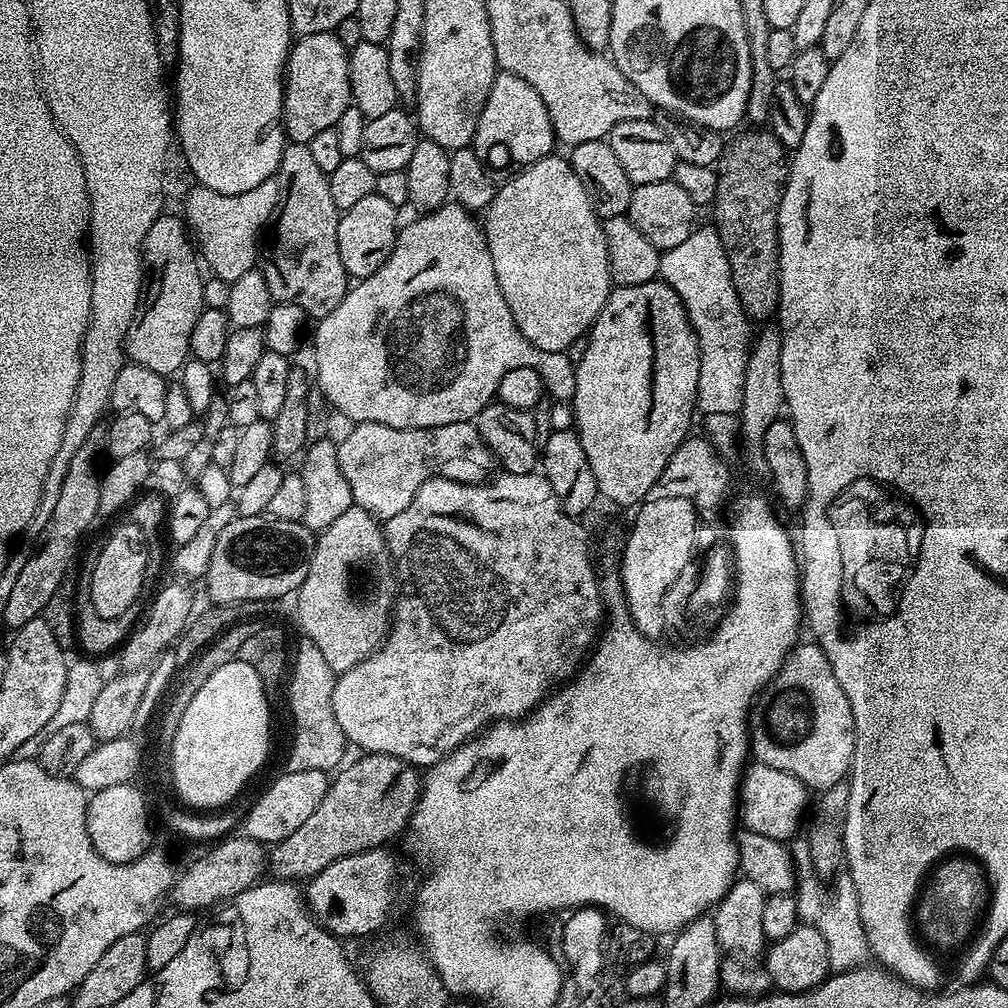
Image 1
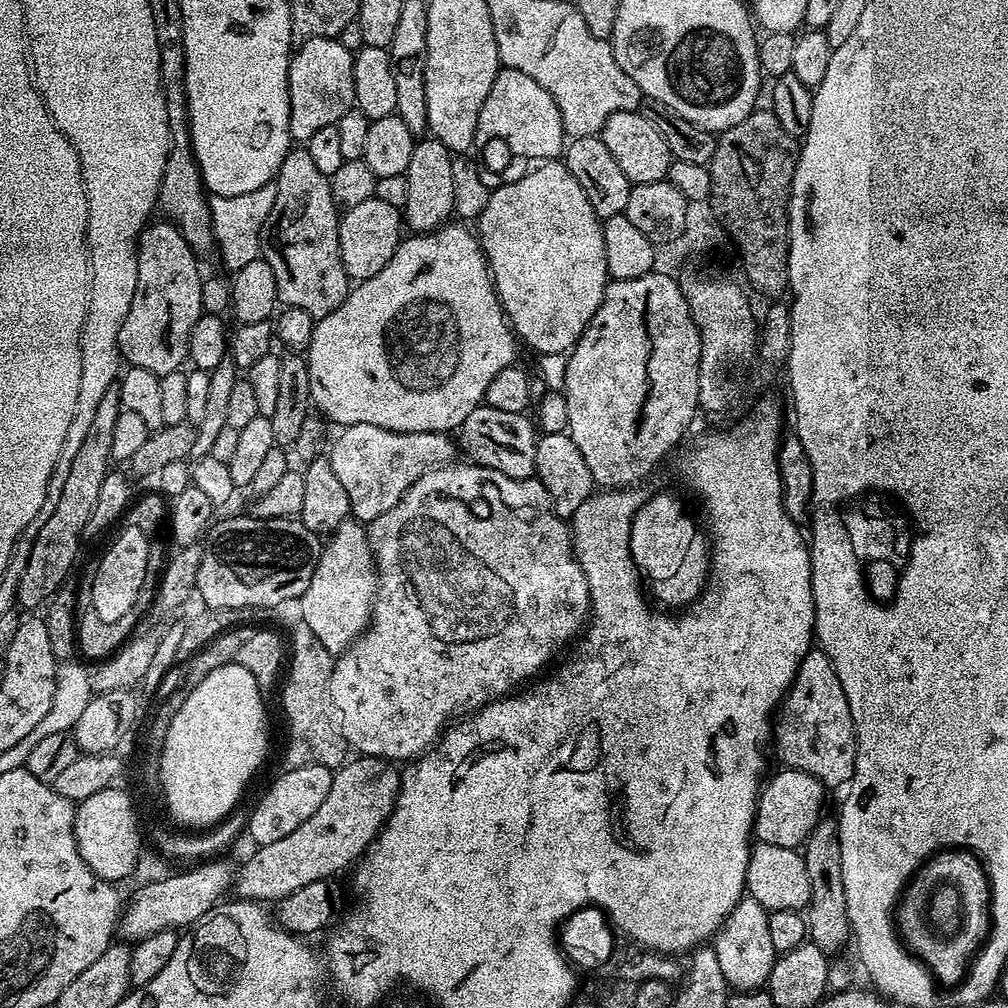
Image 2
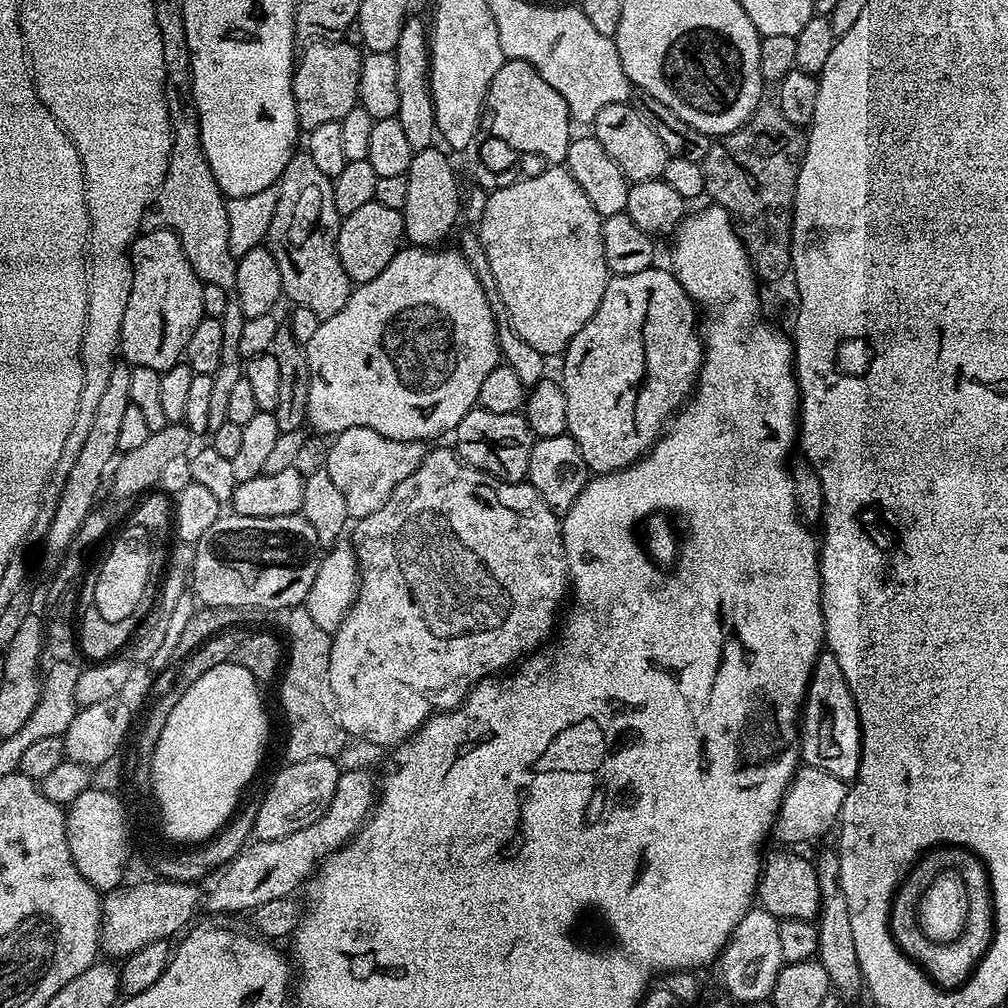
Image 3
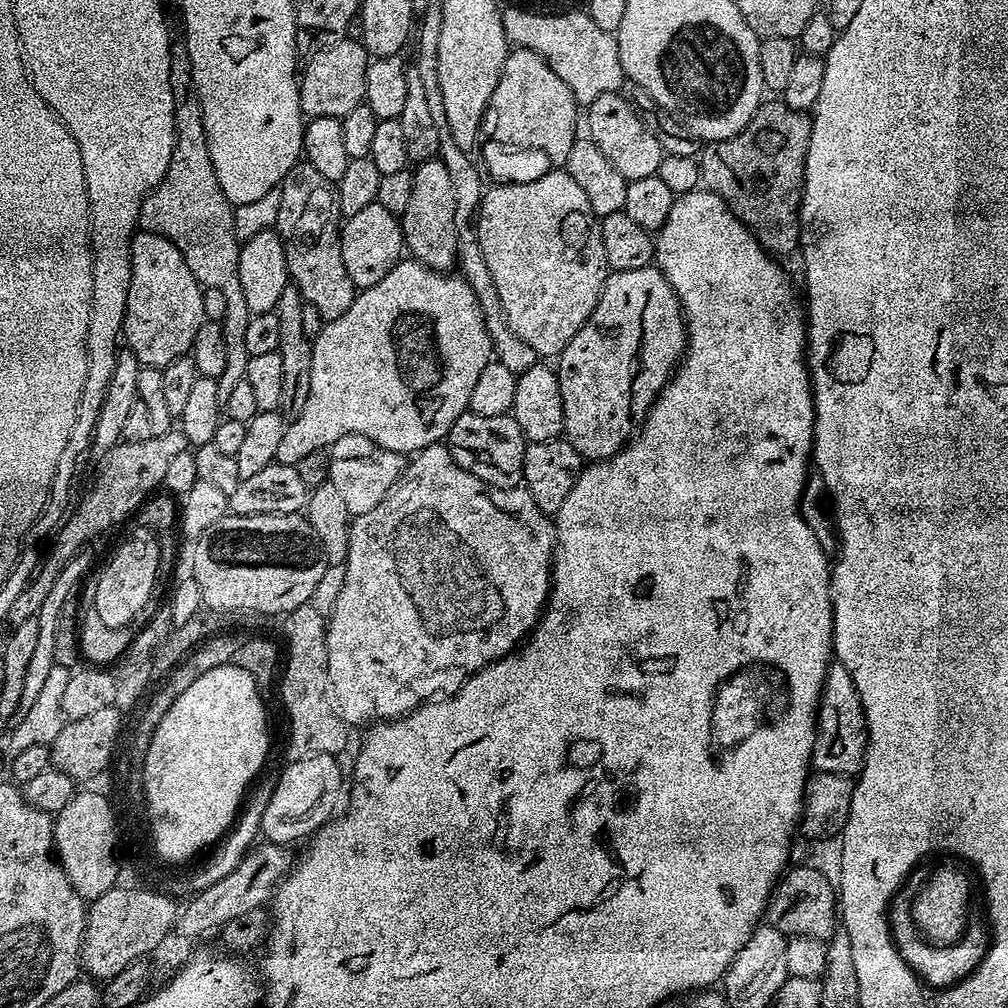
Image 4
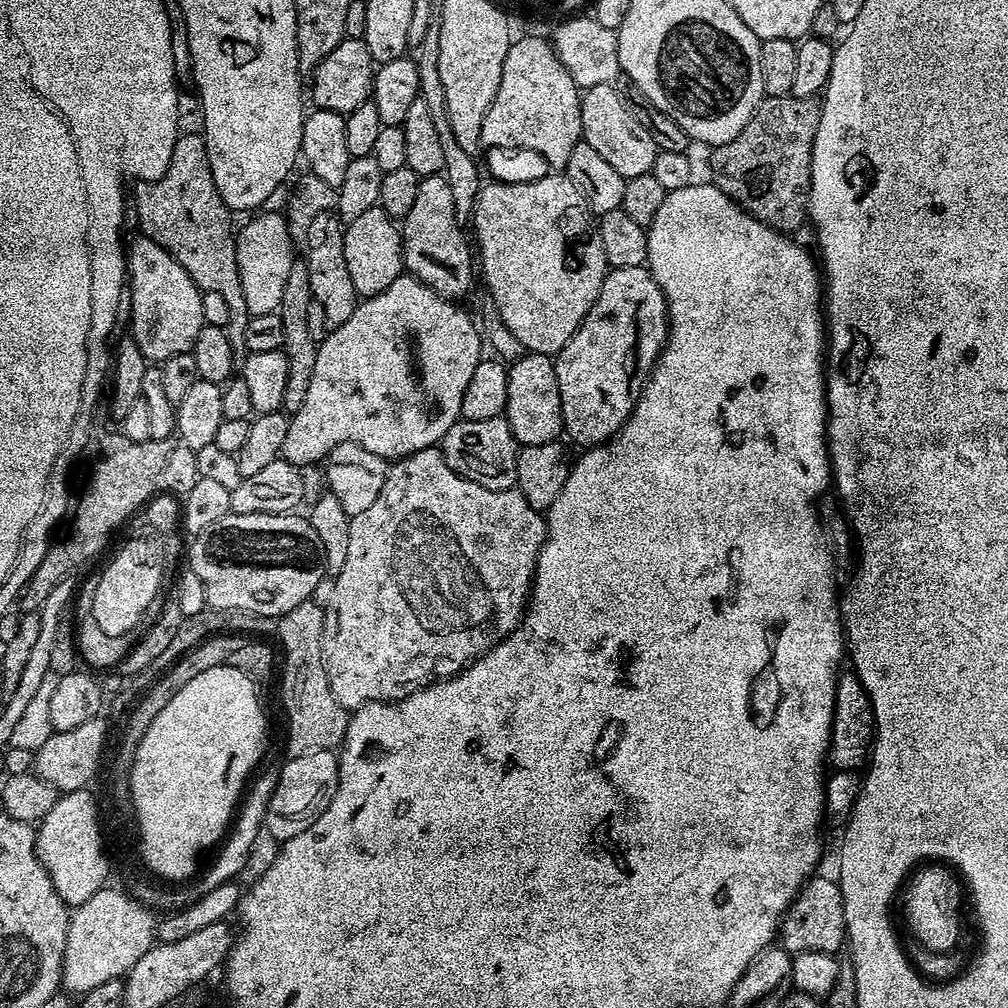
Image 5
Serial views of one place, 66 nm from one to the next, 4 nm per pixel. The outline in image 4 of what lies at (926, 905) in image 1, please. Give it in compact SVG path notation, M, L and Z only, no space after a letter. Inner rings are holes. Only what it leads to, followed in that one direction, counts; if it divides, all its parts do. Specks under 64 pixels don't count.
M922 868L913 869L909 873L907 881L897 889L896 895L889 904L888 926L899 956L910 966L917 979L920 979L927 987L939 990L959 984L984 960L990 943L990 932L986 926L984 928L982 923L972 920L967 923L956 943L950 946L936 946L927 941L919 932L911 913L912 900L921 890L927 875L927 871L922 871Z

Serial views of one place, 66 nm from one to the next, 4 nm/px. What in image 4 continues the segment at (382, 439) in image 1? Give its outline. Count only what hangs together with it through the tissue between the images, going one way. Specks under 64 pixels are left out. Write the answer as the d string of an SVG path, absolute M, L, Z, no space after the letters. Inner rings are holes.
M350 434L346 438L338 438L328 454L328 478L327 483L332 484L339 491L340 497L344 499L346 510L355 518L366 514L366 510L374 510L382 498L394 486L394 482L404 472L405 457L394 450L386 450L370 438Z

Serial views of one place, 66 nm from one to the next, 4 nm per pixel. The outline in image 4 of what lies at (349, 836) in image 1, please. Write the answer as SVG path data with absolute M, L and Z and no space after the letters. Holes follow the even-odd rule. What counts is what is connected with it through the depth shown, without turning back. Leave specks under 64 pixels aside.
M267 842L257 843L249 848L242 862L238 862L238 866L234 866L234 870L226 874L226 878L214 882L214 886L206 886L206 890L196 893L185 903L188 904L185 908L183 905L179 909L175 931L184 936L204 936L207 932L215 933L224 928L226 922L247 914L249 910L264 908L276 895L276 888L294 863L294 856L288 852L291 851L283 844Z

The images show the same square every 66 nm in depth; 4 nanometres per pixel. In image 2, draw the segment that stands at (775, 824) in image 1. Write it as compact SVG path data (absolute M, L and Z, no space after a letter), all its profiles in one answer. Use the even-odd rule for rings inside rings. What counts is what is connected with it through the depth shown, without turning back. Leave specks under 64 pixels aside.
M781 767L765 779L760 797L756 799L756 820L752 824L755 839L770 842L770 846L799 849L822 818L826 785L814 774L806 774L797 768Z

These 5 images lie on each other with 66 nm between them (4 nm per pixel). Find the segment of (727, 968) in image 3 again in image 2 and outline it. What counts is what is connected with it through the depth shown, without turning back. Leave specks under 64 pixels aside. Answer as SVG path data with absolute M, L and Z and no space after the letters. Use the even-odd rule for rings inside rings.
M745 895L724 919L724 925L714 937L718 966L722 966L722 974L733 989L760 990L768 983L770 970L778 955L770 938L769 915L768 909L763 908L754 897Z

